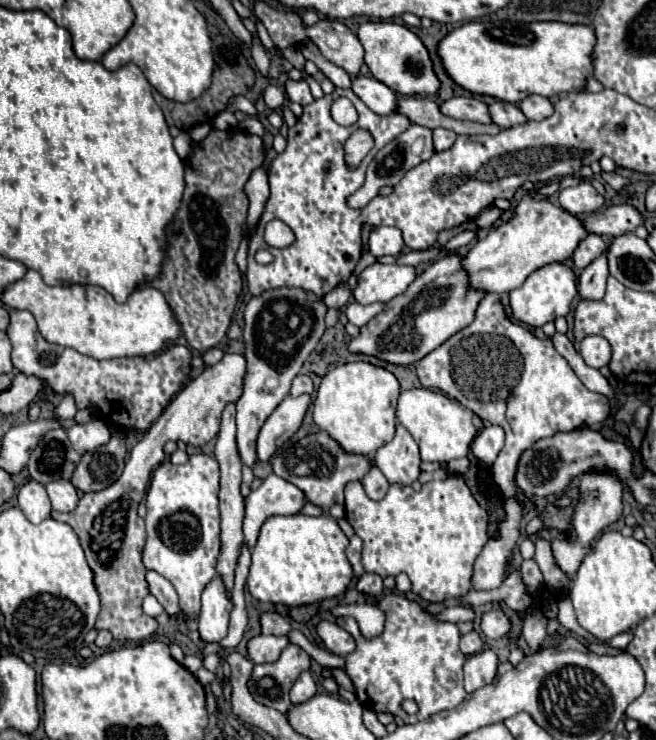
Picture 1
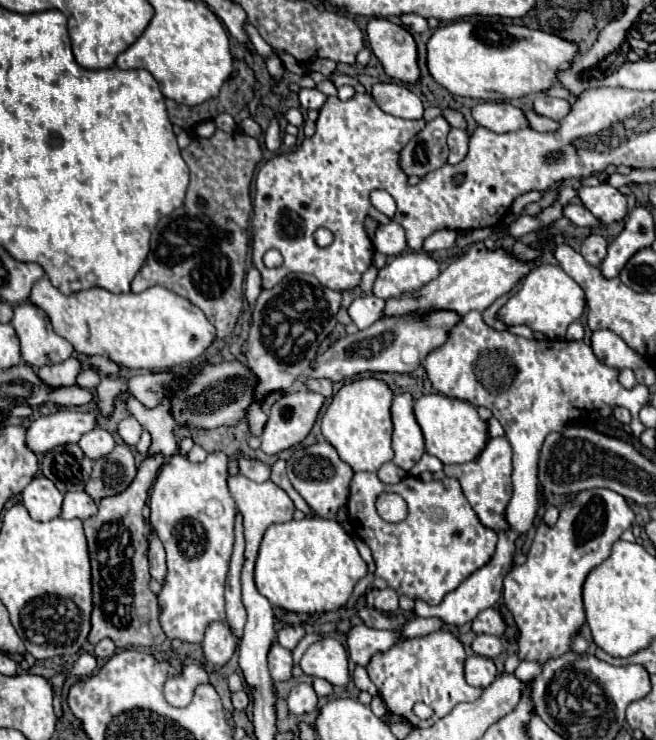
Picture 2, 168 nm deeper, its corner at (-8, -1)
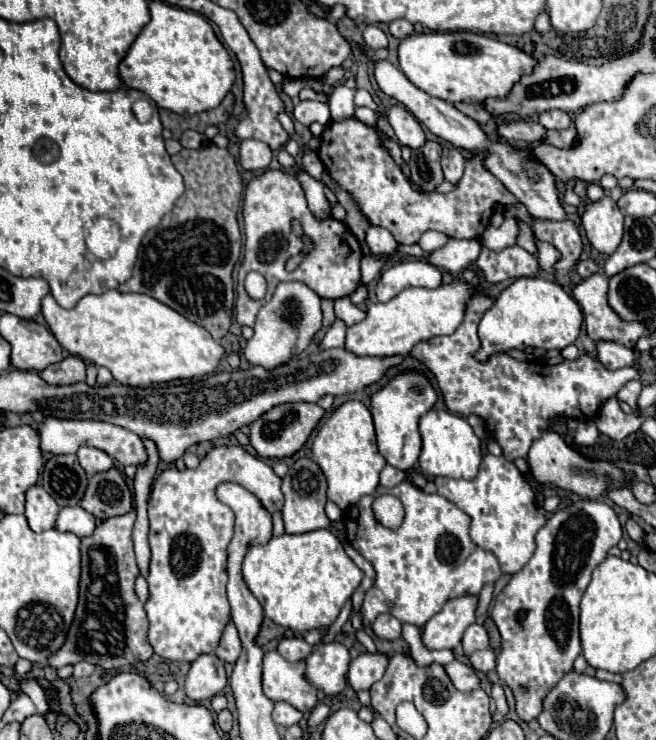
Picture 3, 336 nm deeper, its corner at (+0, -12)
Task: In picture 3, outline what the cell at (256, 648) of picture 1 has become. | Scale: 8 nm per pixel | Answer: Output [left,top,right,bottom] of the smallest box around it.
[262,650,318,716]

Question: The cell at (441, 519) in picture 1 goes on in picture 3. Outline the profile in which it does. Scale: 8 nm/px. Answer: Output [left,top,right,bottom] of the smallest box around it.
[342,480,502,628]

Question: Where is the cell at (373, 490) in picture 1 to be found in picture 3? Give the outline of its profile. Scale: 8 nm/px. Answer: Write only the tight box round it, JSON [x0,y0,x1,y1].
[380,464,406,488]

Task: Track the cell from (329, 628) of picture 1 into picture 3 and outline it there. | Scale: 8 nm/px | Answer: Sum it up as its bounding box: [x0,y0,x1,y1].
[348,652,388,692]

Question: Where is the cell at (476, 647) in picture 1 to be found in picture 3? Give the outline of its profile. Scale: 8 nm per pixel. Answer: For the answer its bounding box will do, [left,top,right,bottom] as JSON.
[470,648,496,672]

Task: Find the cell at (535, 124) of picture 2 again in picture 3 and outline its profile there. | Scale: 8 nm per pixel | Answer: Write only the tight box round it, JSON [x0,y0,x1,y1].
[544,126,578,148]

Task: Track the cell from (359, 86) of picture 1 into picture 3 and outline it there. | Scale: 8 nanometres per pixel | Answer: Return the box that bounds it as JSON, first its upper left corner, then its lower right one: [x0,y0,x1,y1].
[388,106,426,148]

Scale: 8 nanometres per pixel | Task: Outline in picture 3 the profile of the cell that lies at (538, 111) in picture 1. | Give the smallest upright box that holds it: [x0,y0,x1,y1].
[538,110,572,130]

